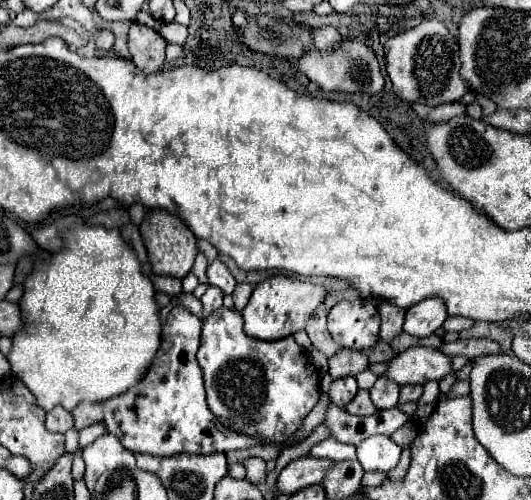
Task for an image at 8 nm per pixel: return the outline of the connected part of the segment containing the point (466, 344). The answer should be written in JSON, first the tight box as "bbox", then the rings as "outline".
{"bbox":[440,339,506,359],"outline":[[[458,339],[454,343],[442,343],[440,351],[448,357],[454,357],[454,355],[464,355],[468,359],[476,359],[476,357],[482,357],[482,355],[502,355],[506,353],[496,341],[490,341],[490,339]]]}

